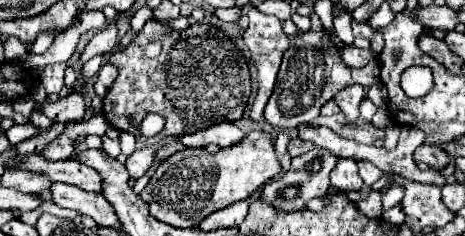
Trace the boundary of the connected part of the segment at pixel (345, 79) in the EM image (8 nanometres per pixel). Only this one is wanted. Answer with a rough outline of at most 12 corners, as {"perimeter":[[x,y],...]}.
{"perimeter":[[321,34],[291,38],[265,122],[313,122],[351,84],[379,84],[379,64],[343,66]]}

